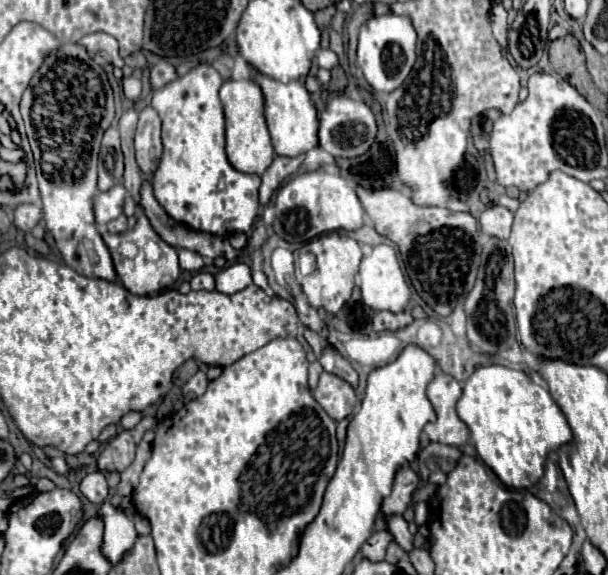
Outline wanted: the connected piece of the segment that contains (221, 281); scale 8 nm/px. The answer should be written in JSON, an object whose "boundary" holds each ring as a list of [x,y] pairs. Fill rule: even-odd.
{"boundary":[[[238,262],[224,270],[220,270],[216,276],[216,290],[222,294],[236,294],[252,284],[252,270],[248,264]]]}

